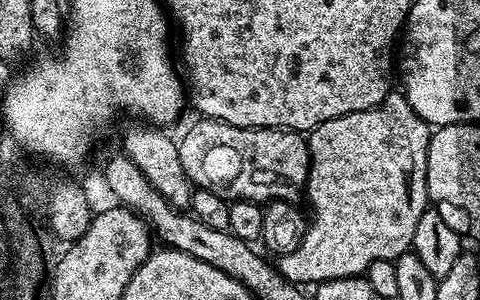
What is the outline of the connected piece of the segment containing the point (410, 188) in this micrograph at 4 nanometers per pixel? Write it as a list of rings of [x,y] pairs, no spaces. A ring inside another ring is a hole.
[[[392,92],[385,96],[385,100],[380,106],[374,106],[361,112],[349,112],[345,116],[337,116],[333,120],[325,120],[310,131],[307,138],[307,146],[311,150],[311,167],[307,177],[307,188],[305,191],[305,202],[311,205],[311,218],[306,223],[303,231],[303,239],[300,247],[295,252],[288,255],[281,255],[277,258],[277,269],[280,274],[289,282],[304,284],[318,284],[337,280],[338,278],[354,278],[362,275],[373,264],[373,260],[394,260],[411,250],[413,232],[417,232],[417,220],[421,220],[423,213],[429,209],[429,199],[427,196],[427,153],[429,152],[429,140],[433,133],[432,127],[413,112],[413,108],[408,104],[402,93]]]

